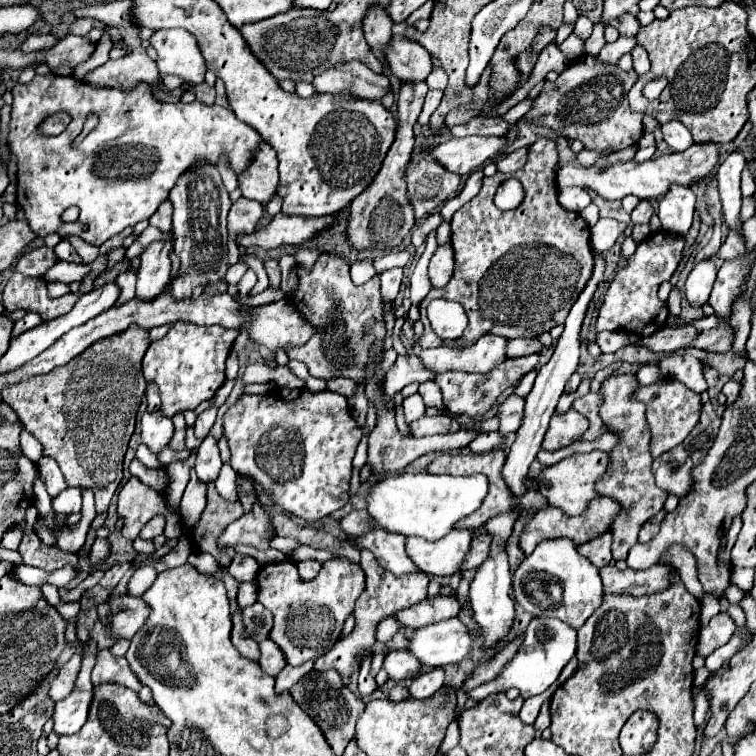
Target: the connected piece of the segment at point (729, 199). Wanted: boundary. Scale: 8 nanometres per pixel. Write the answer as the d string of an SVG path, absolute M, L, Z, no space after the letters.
M736 151L728 155L728 159L718 167L718 173L716 173L724 223L728 225L730 231L736 231L742 239L744 239L744 231L742 231L742 221L740 221L740 207L742 207L740 173L744 165L746 165L746 157Z

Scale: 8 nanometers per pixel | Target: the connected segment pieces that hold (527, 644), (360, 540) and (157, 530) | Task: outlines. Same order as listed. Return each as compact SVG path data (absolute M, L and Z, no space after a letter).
M534 617L526 629L526 635L518 653L502 669L502 673L498 673L498 677L494 679L494 685L498 691L508 691L516 687L520 689L520 695L524 699L540 695L558 679L560 671L574 657L574 653L576 653L576 631L570 629L570 625L554 617Z
M370 521L370 527L364 535L356 535L352 539L352 545L362 551L372 551L374 557L378 559L378 563L392 571L394 575L402 575L402 573L412 573L418 571L418 567L410 561L410 557L406 557L406 547L404 547L404 535L400 533L392 533L386 531L382 525L378 525L376 521Z
M156 515L154 519L150 519L146 525L144 525L144 529L140 531L140 539L154 539L154 537L158 537L158 535L162 535L164 533L164 517L162 515Z

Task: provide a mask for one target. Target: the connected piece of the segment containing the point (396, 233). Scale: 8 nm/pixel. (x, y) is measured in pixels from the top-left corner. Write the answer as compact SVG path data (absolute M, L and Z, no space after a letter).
M404 81L398 93L398 129L396 129L396 139L386 153L386 159L382 163L382 169L374 177L374 181L352 201L350 205L350 223L348 223L348 241L356 251L364 251L368 247L376 249L380 247L378 243L384 243L384 249L392 249L402 243L404 235L414 227L414 209L406 191L406 165L410 161L410 153L414 147L414 133L412 127L422 111L424 97L428 93L426 81Z

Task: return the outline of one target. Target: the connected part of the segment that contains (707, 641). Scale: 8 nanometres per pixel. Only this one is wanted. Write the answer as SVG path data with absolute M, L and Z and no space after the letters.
M718 613L700 631L700 641L698 641L698 651L696 653L700 657L708 657L718 647L726 645L732 635L734 635L734 621L732 621L732 617L728 613Z

